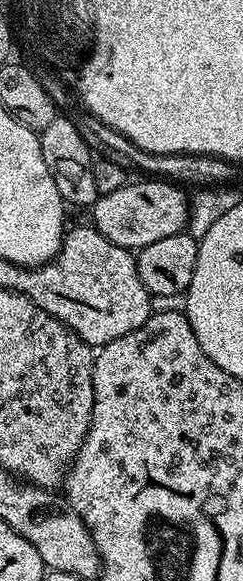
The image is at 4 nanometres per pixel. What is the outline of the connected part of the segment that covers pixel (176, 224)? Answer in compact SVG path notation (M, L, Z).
M143 177L140 183L128 181L114 193L101 195L90 208L90 222L96 231L100 231L113 245L128 249L138 249L153 245L165 237L173 237L187 225L189 210L188 192L182 186L163 177Z

